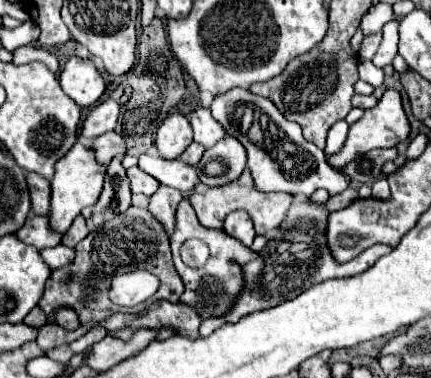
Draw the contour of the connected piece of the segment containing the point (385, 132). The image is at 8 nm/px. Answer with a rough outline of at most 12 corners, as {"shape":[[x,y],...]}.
{"shape":[[386,89],[376,107],[350,125],[334,169],[376,147],[408,139],[402,97]]}

